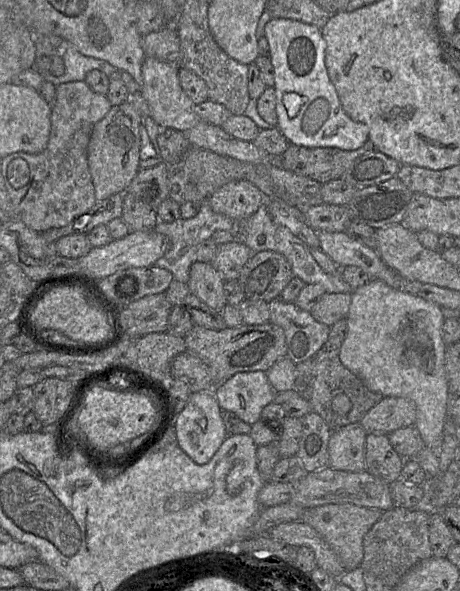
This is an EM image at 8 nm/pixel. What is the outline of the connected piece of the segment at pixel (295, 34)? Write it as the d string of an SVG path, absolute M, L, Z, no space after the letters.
M271 19L265 25L265 37L274 67L277 128L289 143L308 148L357 150L369 139L369 127L353 121L343 110L336 88L325 65L326 42L319 27L291 19Z

